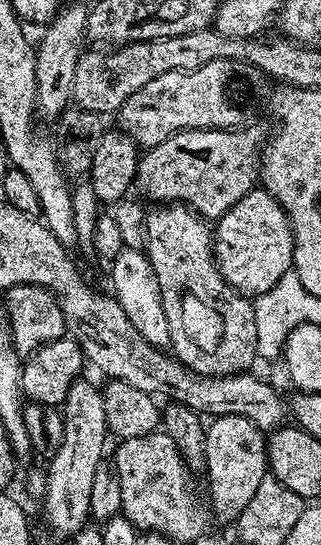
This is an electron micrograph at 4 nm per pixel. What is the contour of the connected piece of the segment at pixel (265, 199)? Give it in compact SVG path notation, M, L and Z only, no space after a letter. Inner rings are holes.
M262 187L251 189L215 222L214 252L220 274L229 285L245 295L259 295L270 291L270 287L274 287L274 283L278 283L278 279L282 279L282 275L292 269L292 228L284 214L284 208Z

